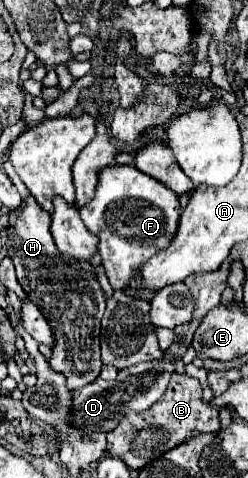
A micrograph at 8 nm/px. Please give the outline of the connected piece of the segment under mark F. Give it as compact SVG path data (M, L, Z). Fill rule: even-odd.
M105 166L99 172L95 196L85 208L79 208L81 220L89 232L99 238L99 254L113 290L125 290L129 284L141 284L139 268L157 252L165 250L177 234L181 206L179 196L163 182L143 174L135 166Z

